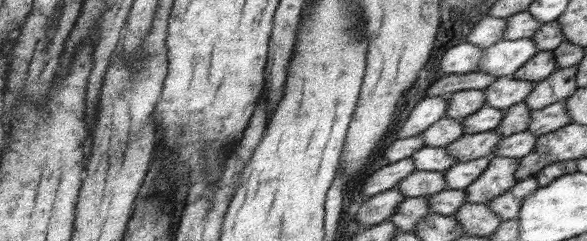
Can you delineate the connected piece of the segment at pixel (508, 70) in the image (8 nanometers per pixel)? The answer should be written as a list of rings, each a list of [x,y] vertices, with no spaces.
[[[532,38],[501,39],[489,48],[483,48],[483,58],[479,58],[481,62],[477,71],[496,77],[511,77],[539,51]]]

